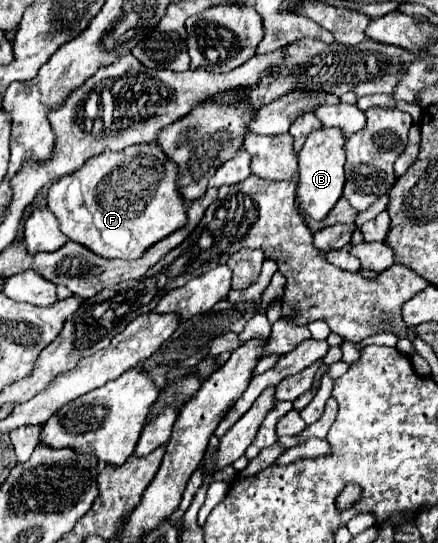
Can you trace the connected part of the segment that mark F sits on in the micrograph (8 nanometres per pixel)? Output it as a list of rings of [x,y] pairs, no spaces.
[[[156,142],[134,144],[122,152],[104,152],[90,158],[78,172],[58,178],[48,190],[48,208],[60,220],[60,230],[72,240],[104,258],[136,260],[154,242],[170,236],[186,224],[186,200],[178,188],[180,166],[170,160]]]

